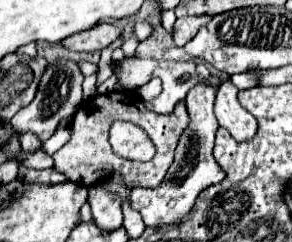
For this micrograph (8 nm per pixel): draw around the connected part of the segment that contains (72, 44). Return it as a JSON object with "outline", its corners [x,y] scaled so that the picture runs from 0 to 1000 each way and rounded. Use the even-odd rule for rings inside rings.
{"outline":[[[336,91],[322,116],[281,124],[226,165],[212,165],[205,182],[226,207],[253,207],[253,215],[322,215],[322,207],[349,207],[356,190],[384,182],[404,149],[418,140],[411,116],[397,116],[377,91]]]}

